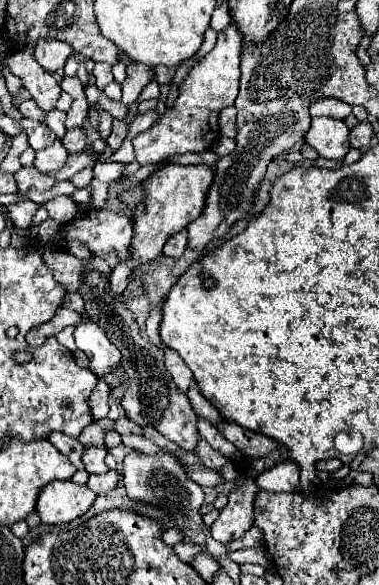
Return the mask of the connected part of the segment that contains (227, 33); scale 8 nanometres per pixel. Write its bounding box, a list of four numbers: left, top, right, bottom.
[133,22,243,166]

